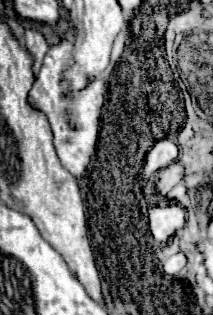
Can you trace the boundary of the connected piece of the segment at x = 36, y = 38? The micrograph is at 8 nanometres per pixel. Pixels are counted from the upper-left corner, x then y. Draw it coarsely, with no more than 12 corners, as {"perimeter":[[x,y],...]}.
{"perimeter":[[28,28],[24,44],[34,56],[34,74],[46,56],[48,42],[42,32]]}

